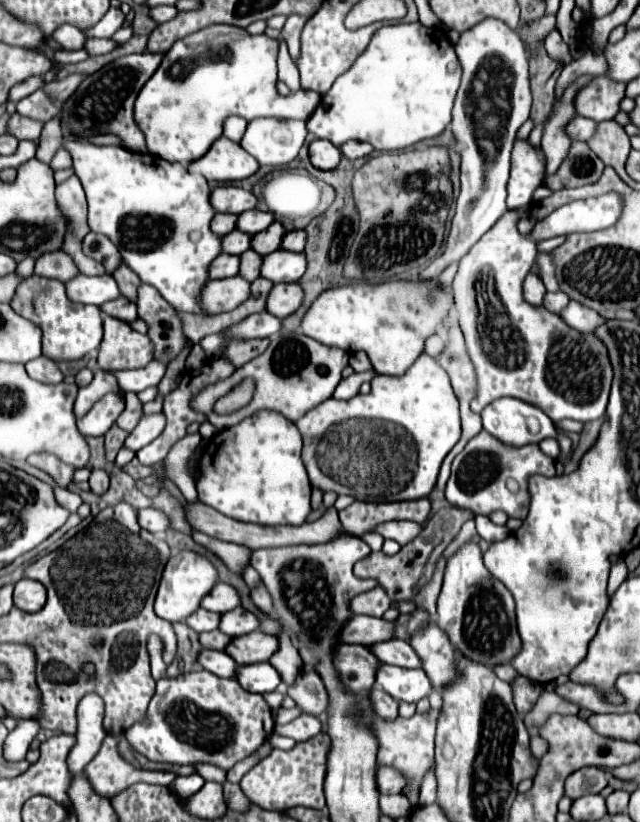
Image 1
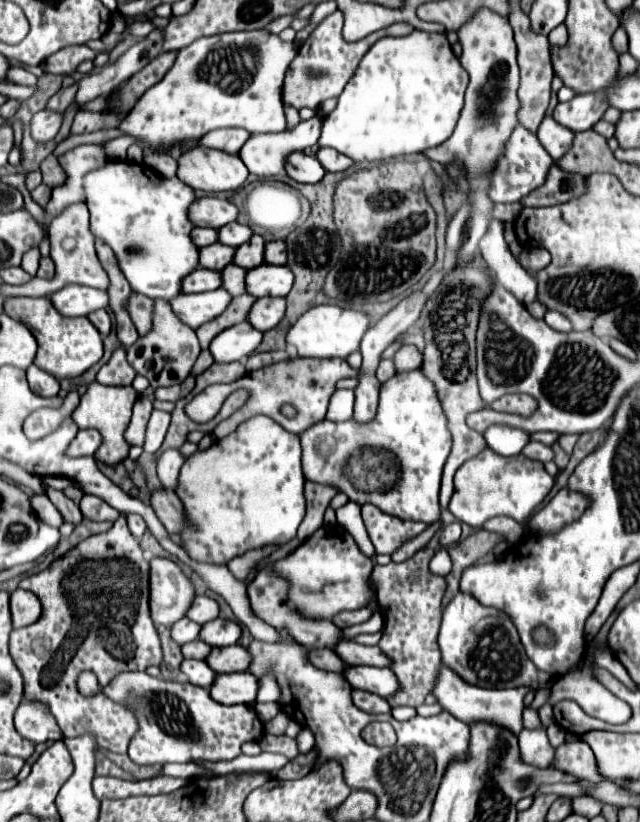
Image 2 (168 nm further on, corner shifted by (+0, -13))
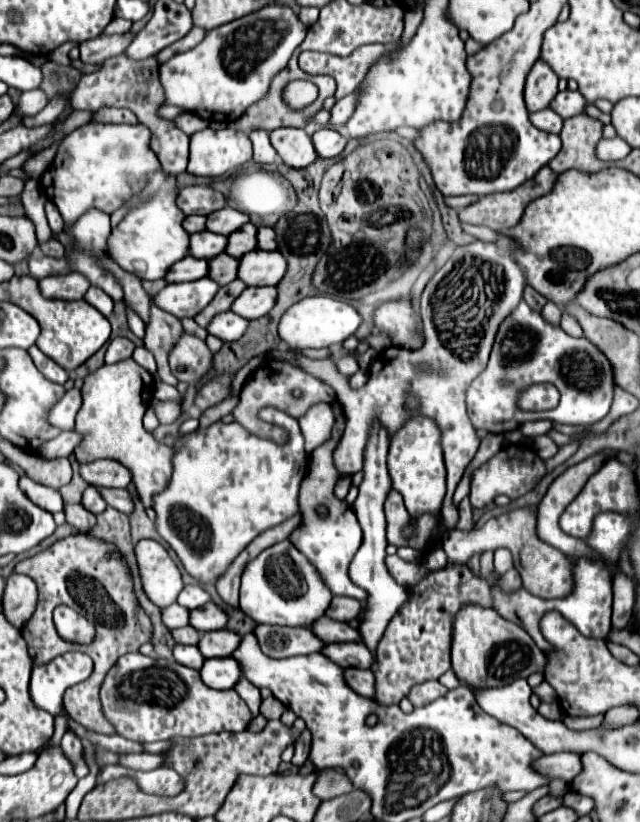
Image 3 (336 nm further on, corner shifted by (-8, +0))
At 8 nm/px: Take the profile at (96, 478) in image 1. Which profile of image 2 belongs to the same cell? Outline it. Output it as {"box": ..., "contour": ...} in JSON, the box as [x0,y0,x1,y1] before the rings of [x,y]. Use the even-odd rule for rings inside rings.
{"box":[80,494,120,522],"contour":[[[84,494],[84,498],[80,500],[80,510],[84,518],[94,520],[94,522],[104,522],[104,520],[114,522],[120,516],[118,510],[110,508],[102,498],[92,496],[92,494]]]}

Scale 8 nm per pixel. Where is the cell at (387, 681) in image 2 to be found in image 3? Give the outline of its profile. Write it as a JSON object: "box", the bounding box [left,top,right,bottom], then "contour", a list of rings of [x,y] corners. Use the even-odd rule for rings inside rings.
{"box":[322,643,376,669],"contour":[[[330,643],[322,651],[328,659],[340,667],[362,667],[372,669],[376,665],[374,653],[364,643]]]}

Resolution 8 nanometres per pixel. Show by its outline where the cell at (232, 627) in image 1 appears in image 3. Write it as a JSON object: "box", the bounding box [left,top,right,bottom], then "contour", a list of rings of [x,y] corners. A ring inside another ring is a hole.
{"box":[190,601,228,633],"contour":[[[210,601],[210,603],[206,603],[206,607],[198,607],[198,609],[190,611],[190,625],[202,633],[226,629],[228,615],[222,607],[218,607],[216,603]]]}

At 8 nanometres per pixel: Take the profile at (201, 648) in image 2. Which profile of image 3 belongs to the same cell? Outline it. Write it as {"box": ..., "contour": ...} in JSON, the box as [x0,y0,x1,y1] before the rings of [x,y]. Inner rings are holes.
{"box":[174,627,200,645],"contour":[[[182,627],[182,629],[174,629],[174,639],[176,643],[182,643],[182,645],[196,645],[198,639],[200,639],[200,631],[194,629],[194,627]]]}

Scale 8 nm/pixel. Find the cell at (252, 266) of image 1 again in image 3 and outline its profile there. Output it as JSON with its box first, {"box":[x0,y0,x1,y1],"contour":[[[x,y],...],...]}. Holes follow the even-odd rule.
{"box":[210,255,238,285],"contour":[[[216,255],[214,259],[210,259],[210,277],[220,283],[220,285],[228,285],[230,281],[234,281],[238,277],[238,259],[234,259],[232,255]]]}

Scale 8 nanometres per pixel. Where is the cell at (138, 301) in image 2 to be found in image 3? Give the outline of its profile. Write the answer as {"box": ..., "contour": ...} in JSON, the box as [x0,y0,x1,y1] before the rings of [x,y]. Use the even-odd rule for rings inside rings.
{"box":[144,303,182,385],"contour":[[[150,303],[150,321],[146,325],[144,345],[156,357],[156,363],[158,363],[156,375],[160,377],[160,381],[164,381],[168,385],[178,383],[168,367],[168,351],[176,343],[180,333],[182,333],[180,319],[162,311],[156,303]]]}

